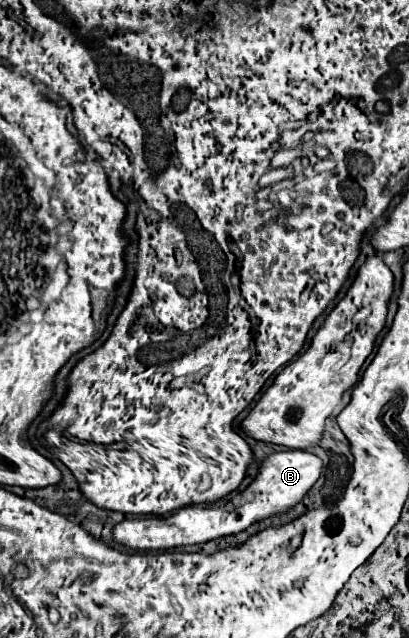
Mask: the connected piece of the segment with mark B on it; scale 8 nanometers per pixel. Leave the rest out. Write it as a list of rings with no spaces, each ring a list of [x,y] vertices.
[[[279,451],[265,457],[257,469],[255,479],[249,483],[247,489],[237,493],[227,505],[223,507],[199,507],[187,505],[179,511],[171,513],[169,517],[147,517],[147,519],[133,519],[123,521],[113,529],[115,541],[139,549],[139,551],[161,551],[181,545],[195,545],[205,543],[223,535],[233,535],[247,529],[251,523],[265,519],[275,513],[283,513],[297,505],[303,495],[315,485],[321,475],[319,459],[307,451]]]

